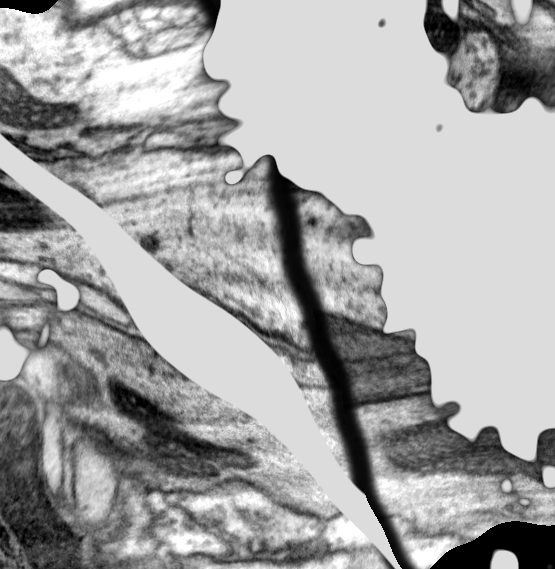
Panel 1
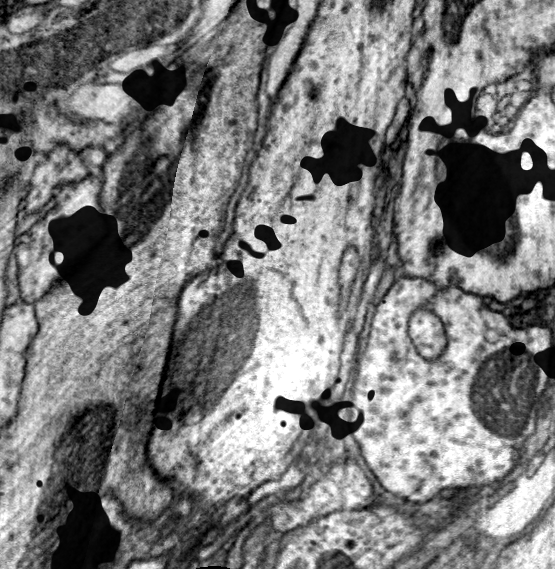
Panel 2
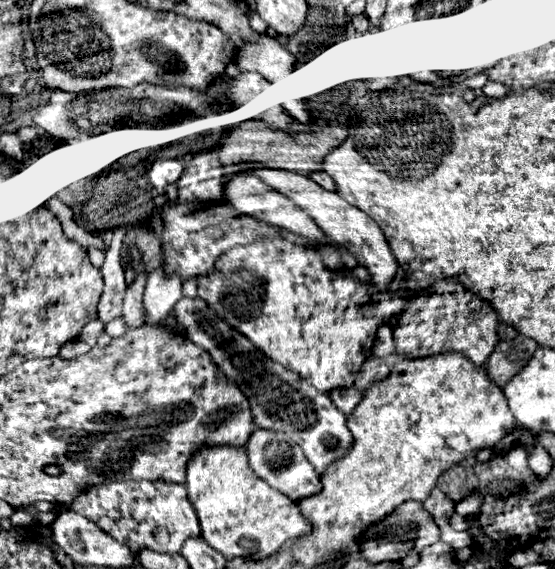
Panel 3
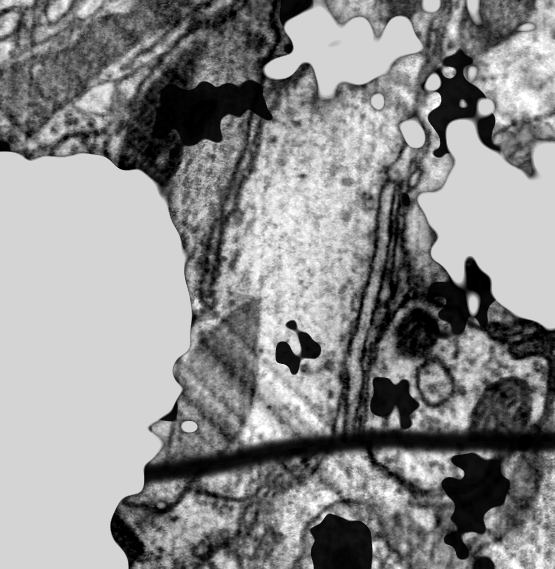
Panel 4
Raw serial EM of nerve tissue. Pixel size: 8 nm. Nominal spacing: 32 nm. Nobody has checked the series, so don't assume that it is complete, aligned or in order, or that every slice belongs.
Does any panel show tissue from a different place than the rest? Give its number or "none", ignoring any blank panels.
3

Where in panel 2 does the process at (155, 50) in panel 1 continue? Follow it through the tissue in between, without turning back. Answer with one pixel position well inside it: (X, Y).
(486, 108)

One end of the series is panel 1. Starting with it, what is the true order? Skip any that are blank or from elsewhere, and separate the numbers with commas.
1, 2, 4

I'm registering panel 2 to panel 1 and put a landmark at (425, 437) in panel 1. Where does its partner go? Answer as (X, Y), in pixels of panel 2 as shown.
(95, 453)

